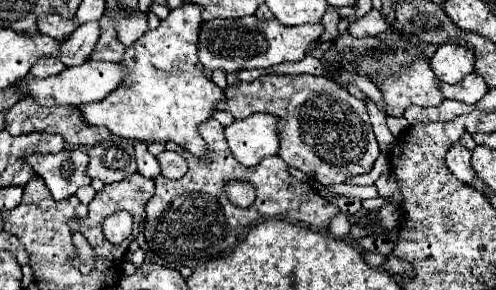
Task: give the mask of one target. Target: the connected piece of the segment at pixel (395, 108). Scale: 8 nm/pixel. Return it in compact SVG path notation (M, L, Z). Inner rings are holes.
M417 59L411 65L409 73L401 73L399 77L375 77L373 79L381 89L387 115L401 117L409 105L439 105L443 101L437 89L437 77L431 71L427 59Z

